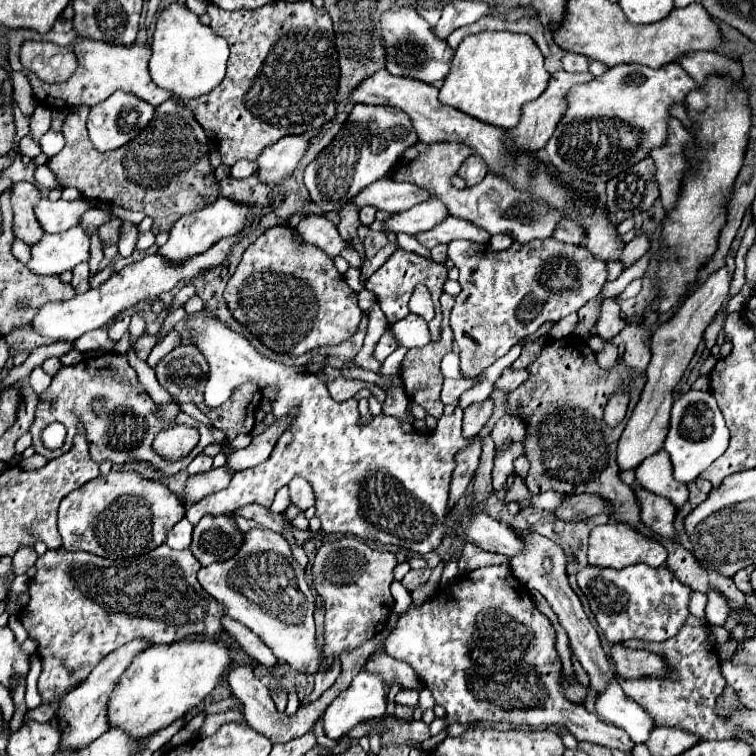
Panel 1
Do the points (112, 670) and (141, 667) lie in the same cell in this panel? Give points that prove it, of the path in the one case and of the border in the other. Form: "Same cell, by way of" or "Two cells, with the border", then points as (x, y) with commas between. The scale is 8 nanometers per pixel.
Two cells, with the border (110, 728), (108, 720), (109, 699), (115, 687), (119, 684), (123, 673), (133, 662), (133, 659), (145, 651), (145, 649), (148, 649), (150, 645)

